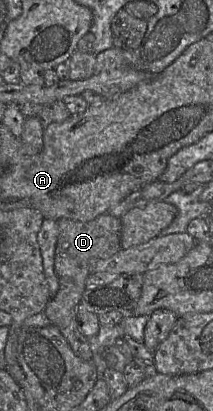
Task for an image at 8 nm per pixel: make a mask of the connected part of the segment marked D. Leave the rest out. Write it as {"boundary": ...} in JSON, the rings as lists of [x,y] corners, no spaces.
{"boundary":[[[109,213],[102,214],[88,222],[61,218],[56,223],[59,234],[55,249],[54,269],[58,277],[59,288],[48,301],[43,313],[52,324],[59,328],[78,357],[84,361],[92,361],[91,346],[87,337],[80,331],[76,310],[86,290],[86,279],[90,274],[90,268],[97,261],[108,259],[121,250],[122,223],[120,218]]]}

